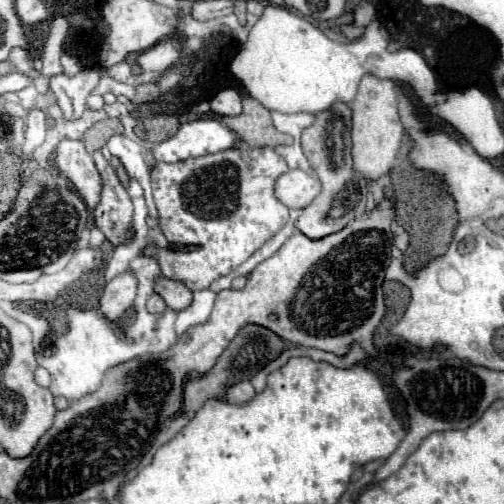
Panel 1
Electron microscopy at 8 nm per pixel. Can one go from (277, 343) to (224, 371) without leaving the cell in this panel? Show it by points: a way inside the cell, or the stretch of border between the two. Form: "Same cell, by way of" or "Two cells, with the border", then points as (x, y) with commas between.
Same cell, by way of (241, 341)

